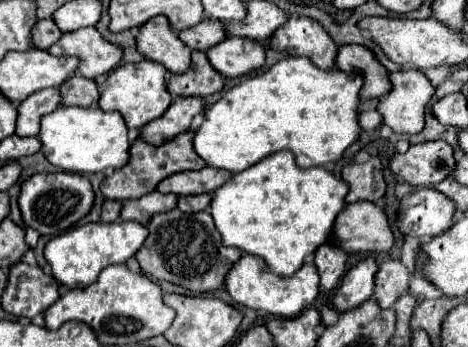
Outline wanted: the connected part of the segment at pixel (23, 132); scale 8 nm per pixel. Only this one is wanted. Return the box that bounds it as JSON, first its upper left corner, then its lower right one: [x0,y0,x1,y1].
[16,88,58,136]

